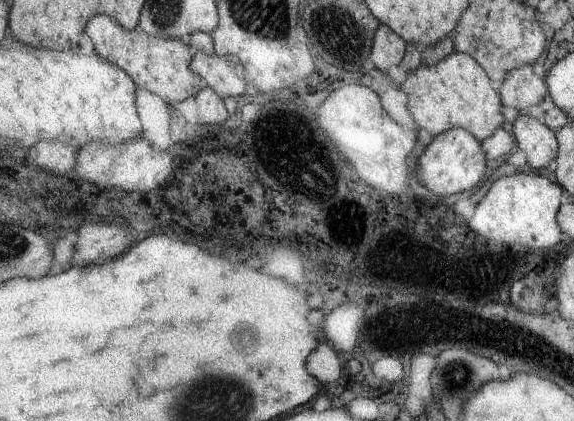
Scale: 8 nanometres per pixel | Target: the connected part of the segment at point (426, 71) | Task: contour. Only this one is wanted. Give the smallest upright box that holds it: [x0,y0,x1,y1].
[397,52,501,142]

